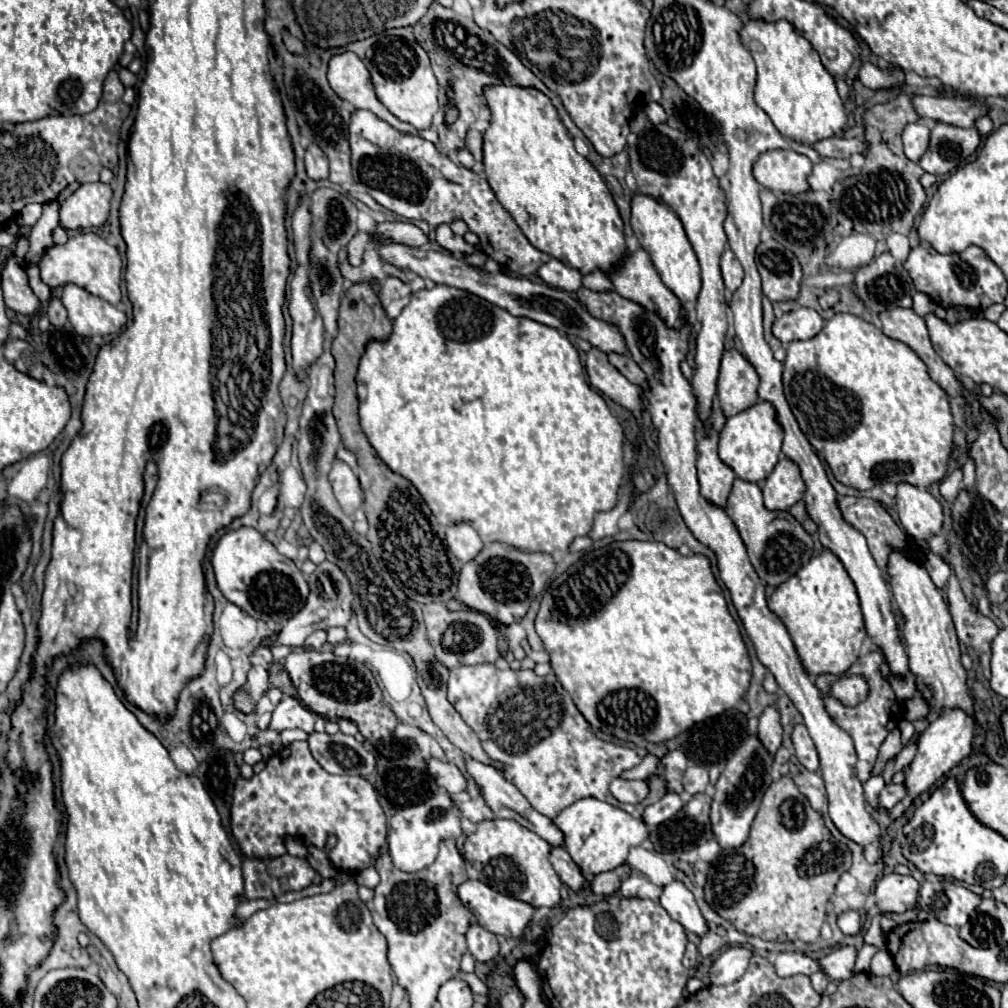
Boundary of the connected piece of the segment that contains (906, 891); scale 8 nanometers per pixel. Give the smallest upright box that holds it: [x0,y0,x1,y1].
[876,873,920,913]

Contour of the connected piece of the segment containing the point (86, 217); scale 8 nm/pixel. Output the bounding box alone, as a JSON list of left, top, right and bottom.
[60,183,112,231]

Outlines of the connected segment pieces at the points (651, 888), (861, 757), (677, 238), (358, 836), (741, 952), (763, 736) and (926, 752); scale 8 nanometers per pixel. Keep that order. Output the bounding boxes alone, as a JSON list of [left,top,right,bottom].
[[620,873,662,901],[828,653,902,781],[632,195,700,305],[230,741,386,875],[708,947,752,985],[758,705,782,755],[890,709,974,821]]

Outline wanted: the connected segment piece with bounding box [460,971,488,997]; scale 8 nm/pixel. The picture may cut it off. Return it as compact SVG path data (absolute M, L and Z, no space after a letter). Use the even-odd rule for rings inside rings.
M460 971L460 975L466 979L466 983L474 989L474 993L476 993L476 995L488 997L488 985L486 985L484 981L480 981L476 975L466 975L466 973L462 973L462 971Z

